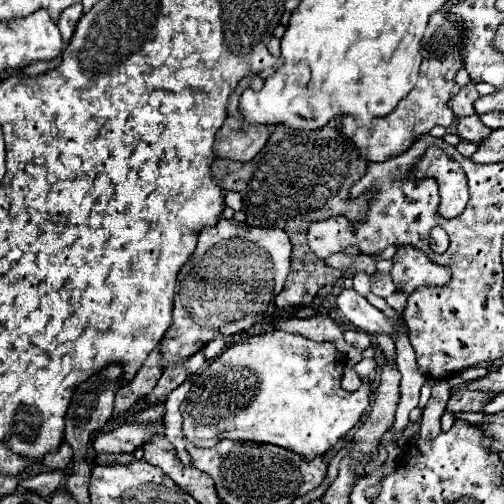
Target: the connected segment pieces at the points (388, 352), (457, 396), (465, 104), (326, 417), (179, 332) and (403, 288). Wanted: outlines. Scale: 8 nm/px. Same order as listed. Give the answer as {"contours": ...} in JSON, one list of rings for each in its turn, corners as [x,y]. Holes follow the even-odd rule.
{"contours":[[[[376,336],[376,342],[378,342],[378,348],[382,350],[382,354],[384,354],[392,364],[396,364],[396,346],[394,346],[394,342],[392,342],[388,336],[386,336],[386,338],[384,338],[384,336],[380,336],[380,338]]],[[[454,388],[450,390],[450,400],[448,400],[448,410],[454,414],[460,412],[482,412],[482,408],[494,400],[496,394],[492,392],[482,392],[482,390],[472,390],[472,388]]],[[[468,82],[460,92],[450,100],[450,108],[456,116],[468,116],[474,114],[474,102],[480,98],[476,90],[476,82]]],[[[272,330],[244,336],[200,370],[194,388],[180,404],[184,436],[200,448],[222,438],[268,442],[312,458],[334,448],[360,420],[370,402],[370,384],[356,392],[340,386],[346,356],[332,342],[312,342],[300,334]]],[[[220,218],[214,226],[202,228],[198,232],[198,246],[194,254],[178,272],[172,326],[162,340],[162,366],[180,364],[218,334],[234,336],[238,332],[248,332],[250,328],[262,324],[266,318],[274,316],[274,298],[284,288],[286,274],[290,272],[290,250],[290,238],[280,228],[250,228],[248,224],[224,218]]],[[[400,246],[392,258],[390,271],[396,290],[411,295],[420,286],[442,286],[450,282],[450,268],[432,264],[432,260],[414,246]],[[400,280],[400,286],[398,286]]]]}

